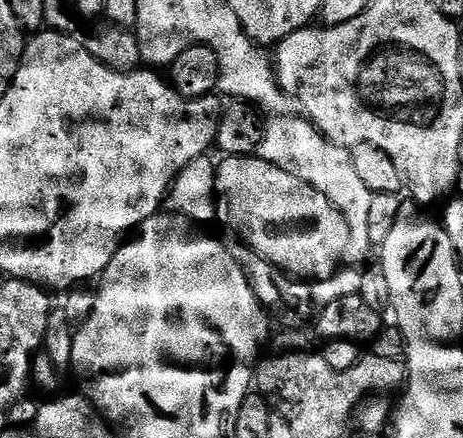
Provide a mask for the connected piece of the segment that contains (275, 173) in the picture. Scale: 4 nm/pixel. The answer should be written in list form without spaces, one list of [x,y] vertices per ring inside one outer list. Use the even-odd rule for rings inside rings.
[[[225,156],[217,164],[217,191],[220,199],[229,207],[229,216],[237,227],[244,243],[249,244],[263,259],[269,260],[275,267],[288,272],[294,278],[305,282],[327,279],[338,272],[349,250],[349,226],[345,216],[327,198],[319,194],[315,186],[287,174],[279,166],[262,160],[260,156]]]

